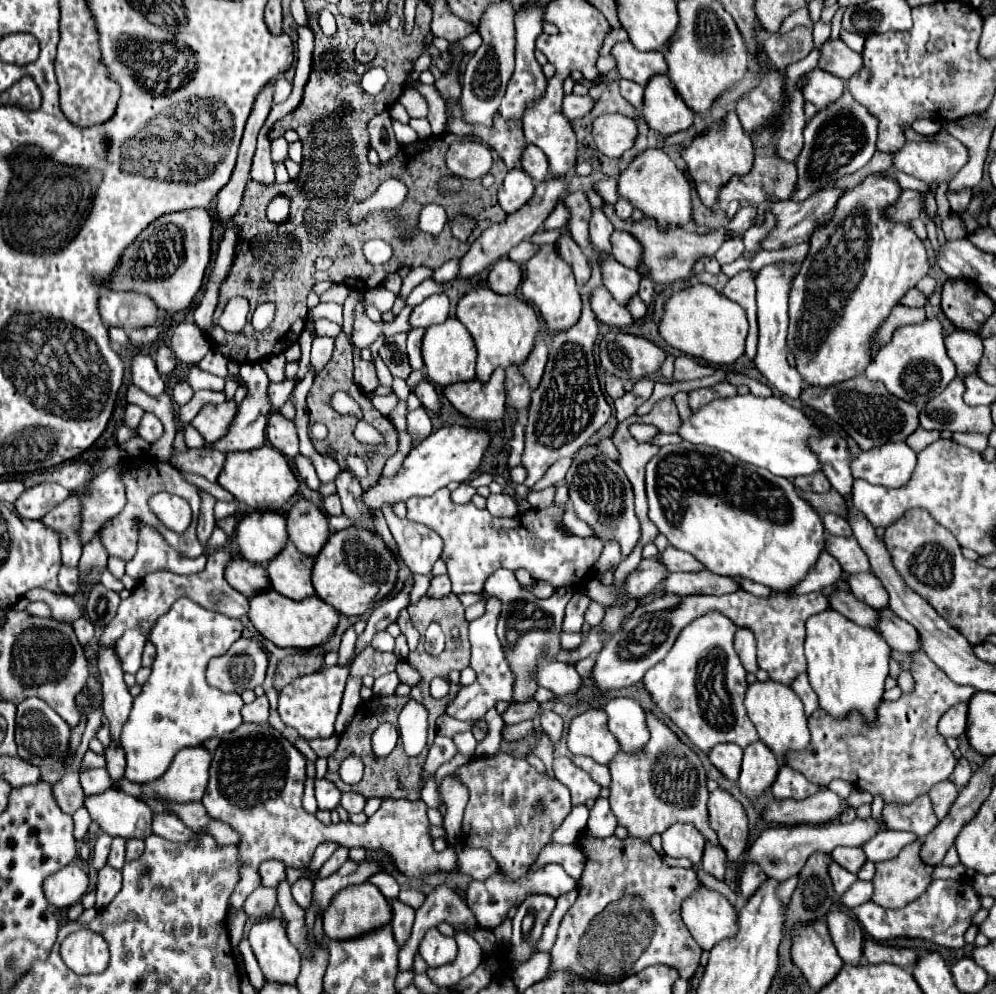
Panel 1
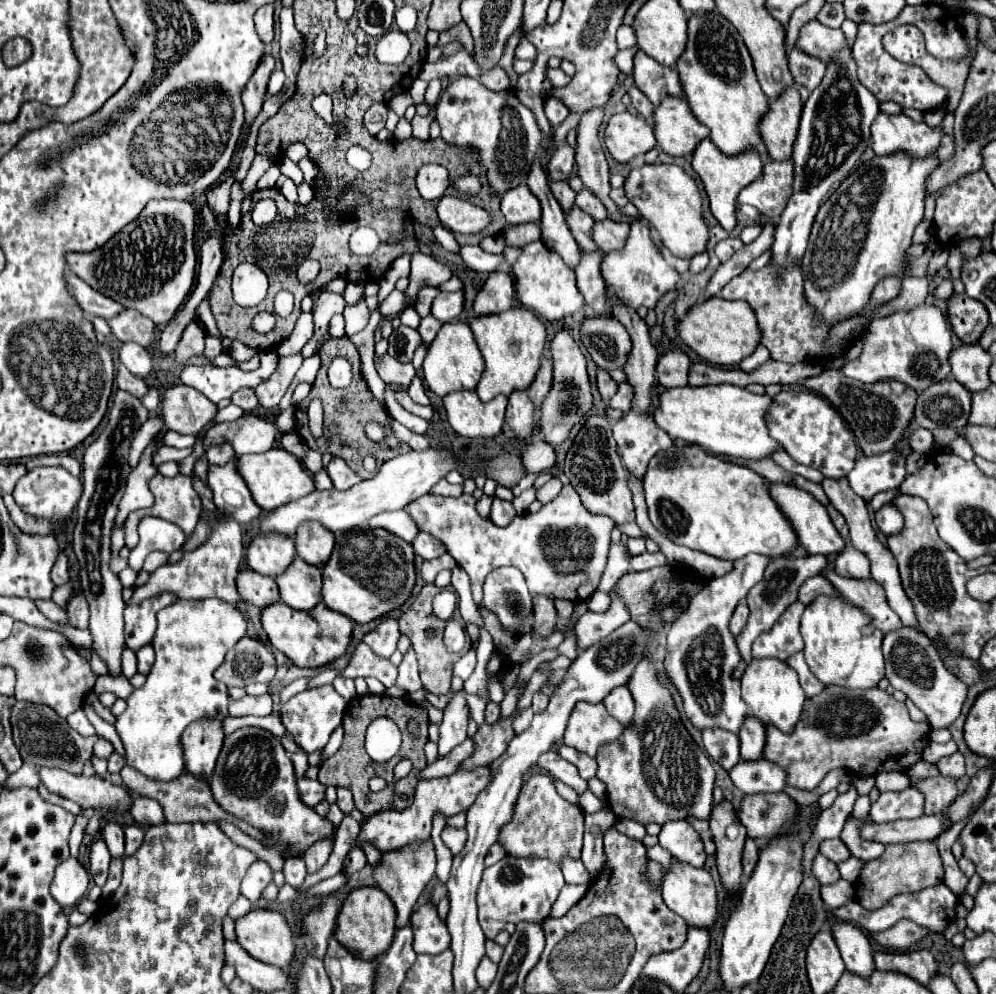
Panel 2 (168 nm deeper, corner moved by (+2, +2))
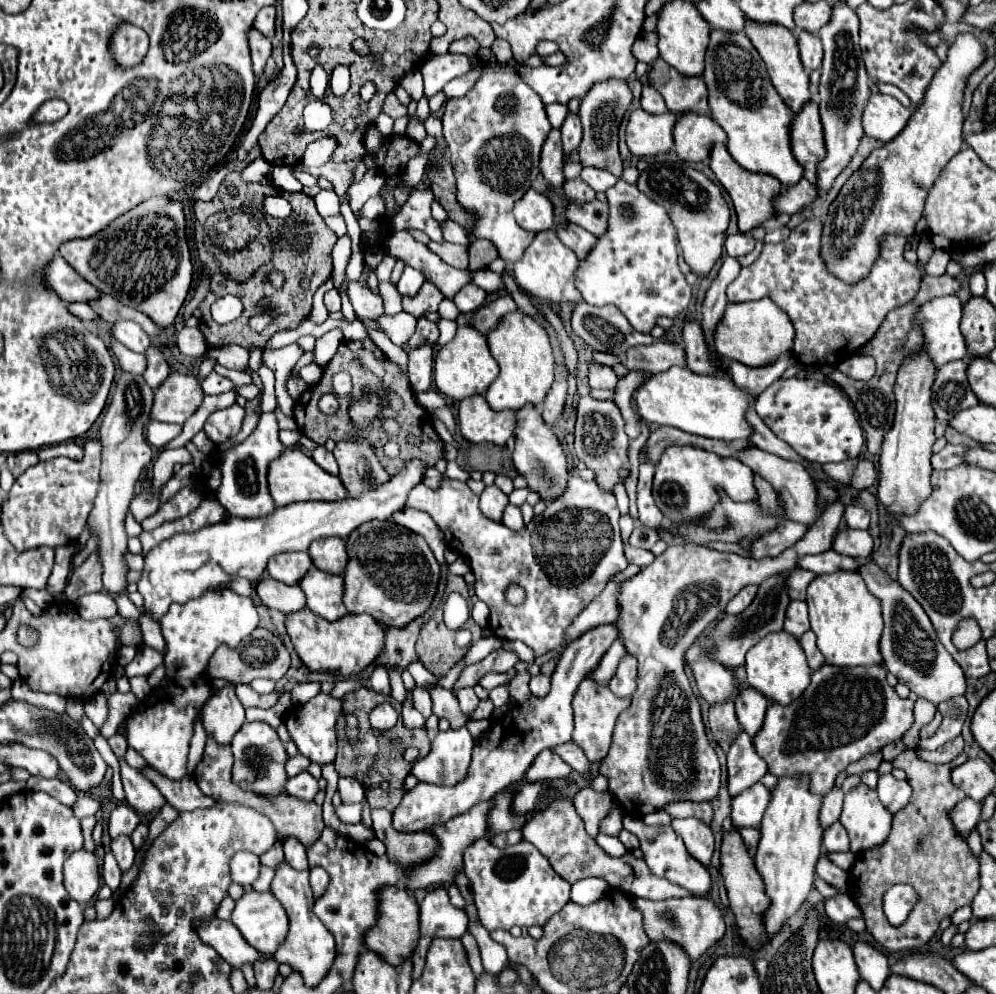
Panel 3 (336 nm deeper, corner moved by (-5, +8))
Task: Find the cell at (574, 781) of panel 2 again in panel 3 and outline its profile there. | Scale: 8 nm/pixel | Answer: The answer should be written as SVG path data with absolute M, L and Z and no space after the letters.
M544 750L534 758L532 766L528 768L526 780L538 782L538 780L550 780L550 778L566 778L570 772L572 772L572 768L566 766L564 760L560 760L550 750Z

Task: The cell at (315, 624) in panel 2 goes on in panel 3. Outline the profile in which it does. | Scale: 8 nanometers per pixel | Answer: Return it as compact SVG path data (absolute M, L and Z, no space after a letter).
M304 608L288 616L286 628L296 648L296 654L312 672L326 672L326 674L344 676L344 678L356 676L366 666L370 666L382 652L384 640L386 640L384 626L380 626L368 614L358 614L358 616L348 614L336 622L328 622L320 618L318 614L312 614L308 608Z

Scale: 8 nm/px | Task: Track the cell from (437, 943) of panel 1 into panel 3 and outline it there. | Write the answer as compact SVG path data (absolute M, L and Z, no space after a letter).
M434 888L420 904L420 932L432 938L460 938L468 930L464 910L450 904L446 888Z

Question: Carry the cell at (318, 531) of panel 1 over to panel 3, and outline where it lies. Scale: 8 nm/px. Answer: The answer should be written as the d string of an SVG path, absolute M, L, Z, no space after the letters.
M318 538L310 546L310 556L316 568L328 574L344 574L344 566L348 564L348 554L346 554L346 544L342 538Z

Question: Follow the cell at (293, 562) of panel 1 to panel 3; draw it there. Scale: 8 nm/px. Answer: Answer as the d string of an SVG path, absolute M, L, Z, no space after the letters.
M310 570L300 580L300 588L306 594L308 608L326 618L326 620L340 620L342 616L348 614L342 596L344 596L344 578L336 574L326 574L322 570Z

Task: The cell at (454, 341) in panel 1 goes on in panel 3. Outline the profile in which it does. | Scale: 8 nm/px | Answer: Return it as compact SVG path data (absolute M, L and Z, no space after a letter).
M460 326L456 332L456 338L438 350L434 360L436 388L438 392L442 392L454 402L460 402L474 394L484 394L488 390L488 384L496 380L496 374L498 374L498 364L488 350L486 336L482 336L472 326Z

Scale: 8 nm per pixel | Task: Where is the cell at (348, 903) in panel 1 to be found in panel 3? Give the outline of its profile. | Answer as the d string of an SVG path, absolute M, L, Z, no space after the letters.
M386 886L380 892L380 918L374 928L366 932L366 948L372 952L378 952L386 958L386 962L400 966L400 962L412 958L416 944L420 938L420 906L414 898L406 892L402 886Z

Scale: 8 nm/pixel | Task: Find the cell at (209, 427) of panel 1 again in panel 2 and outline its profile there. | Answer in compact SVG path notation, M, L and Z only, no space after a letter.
M185 384L165 390L161 416L167 430L197 436L217 416L217 404Z

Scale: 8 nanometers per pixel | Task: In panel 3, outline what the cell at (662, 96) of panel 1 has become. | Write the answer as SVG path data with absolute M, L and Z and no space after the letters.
M684 114L674 128L674 150L686 162L704 162L716 142L726 142L724 130L708 116Z

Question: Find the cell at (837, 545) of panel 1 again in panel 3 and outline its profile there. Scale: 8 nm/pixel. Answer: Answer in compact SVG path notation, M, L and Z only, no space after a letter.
M750 446L748 450L740 450L740 454L736 454L736 458L740 462L744 462L746 466L750 466L756 474L760 474L762 478L766 478L772 488L778 492L778 496L784 500L784 508L786 508L786 514L790 520L794 522L802 522L802 524L814 524L816 518L822 514L818 508L816 508L816 498L818 498L818 492L816 492L816 486L814 486L814 480L810 478L810 474L806 472L806 468L800 464L800 462L788 462L786 458L780 458L776 454L770 454L770 452L764 452L756 446Z

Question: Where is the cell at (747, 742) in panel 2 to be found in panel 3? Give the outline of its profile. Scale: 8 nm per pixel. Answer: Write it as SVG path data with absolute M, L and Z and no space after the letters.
M744 688L744 694L738 694L734 698L734 704L736 704L736 716L738 716L740 726L750 736L754 736L762 728L764 714L768 708L768 700L758 690Z

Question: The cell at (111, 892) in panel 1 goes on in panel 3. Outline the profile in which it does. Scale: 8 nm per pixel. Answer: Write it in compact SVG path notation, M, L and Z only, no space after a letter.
M120 836L120 838L114 838L112 844L110 844L110 850L120 866L122 872L126 872L132 864L134 864L134 856L136 856L136 850L130 842L130 836Z

